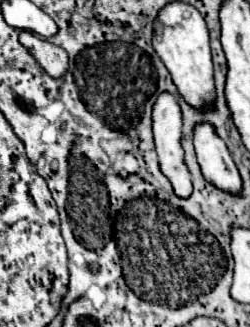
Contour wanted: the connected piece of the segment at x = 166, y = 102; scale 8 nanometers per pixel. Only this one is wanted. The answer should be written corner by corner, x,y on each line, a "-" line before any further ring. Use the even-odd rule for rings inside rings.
161,93
153,107
153,133
161,173
169,179
177,197
189,199
193,185
181,147
181,109
169,93

